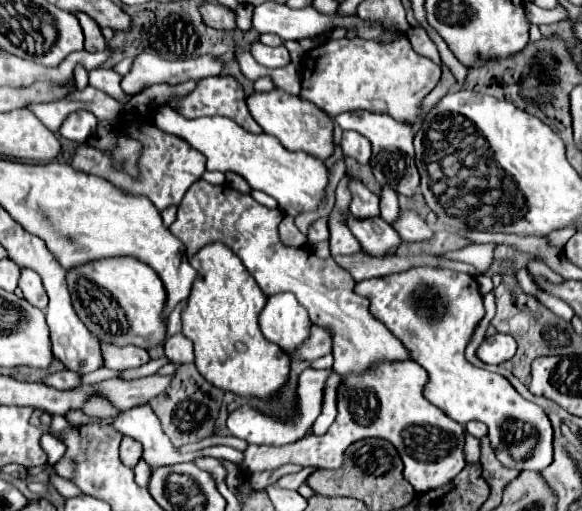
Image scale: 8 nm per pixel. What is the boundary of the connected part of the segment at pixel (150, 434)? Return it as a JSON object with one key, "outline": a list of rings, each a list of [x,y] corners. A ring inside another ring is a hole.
{"outline":[[[137,406],[135,410],[121,412],[119,418],[113,420],[113,426],[119,428],[125,436],[135,438],[143,446],[143,460],[149,464],[151,470],[173,466],[179,462],[193,462],[201,458],[199,450],[181,454],[171,440],[163,434],[159,418],[155,418],[155,412],[151,406]]]}

